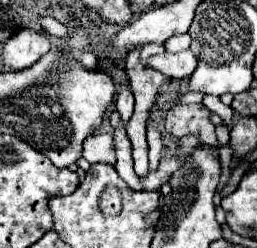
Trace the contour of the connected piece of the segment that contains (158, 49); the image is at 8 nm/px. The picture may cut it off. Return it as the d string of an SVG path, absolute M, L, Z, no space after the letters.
M145 44L141 48L141 62L143 62L143 66L149 66L149 58L155 56L155 54L161 54L161 52L165 52L165 48L161 44Z

